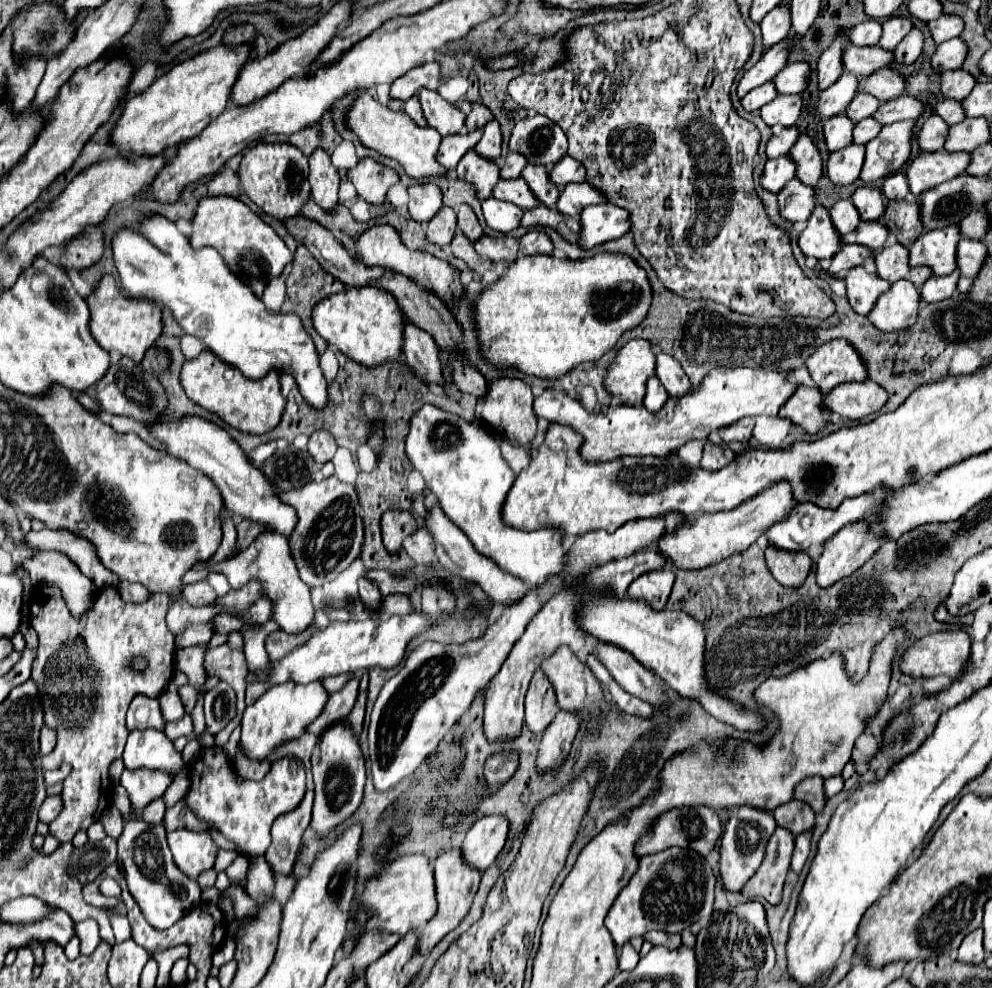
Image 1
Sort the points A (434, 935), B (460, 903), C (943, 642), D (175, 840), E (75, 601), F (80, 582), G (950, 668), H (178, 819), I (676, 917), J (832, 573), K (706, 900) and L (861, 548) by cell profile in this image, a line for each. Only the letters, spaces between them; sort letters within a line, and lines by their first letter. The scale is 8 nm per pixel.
A B
C G
D
E F
H
I K
J L

